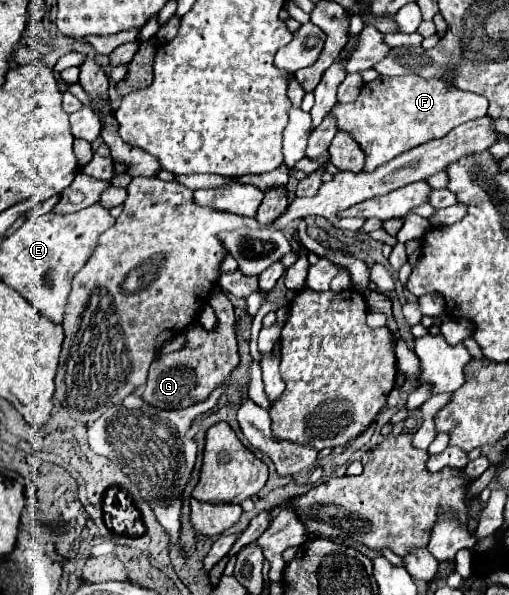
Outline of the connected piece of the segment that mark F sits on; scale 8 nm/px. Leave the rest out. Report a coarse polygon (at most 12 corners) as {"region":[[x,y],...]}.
{"region":[[416,74],[336,104],[364,172],[484,118],[480,94]]}

